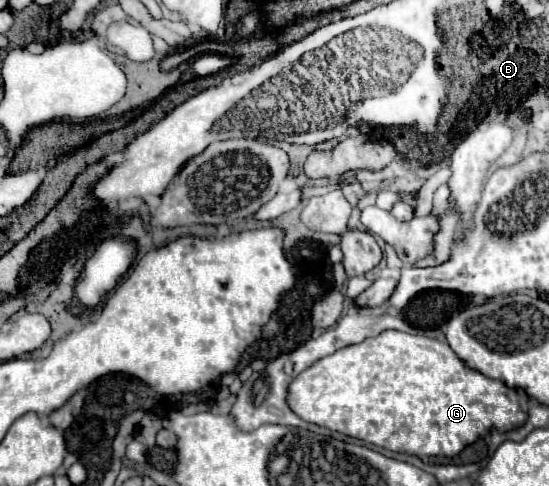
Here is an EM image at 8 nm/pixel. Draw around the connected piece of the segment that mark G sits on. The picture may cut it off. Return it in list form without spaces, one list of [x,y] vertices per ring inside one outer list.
[[[384,330],[360,344],[344,346],[334,354],[320,358],[290,382],[286,402],[292,412],[306,422],[418,458],[456,456],[476,438],[490,432],[490,428],[506,432],[522,426],[528,414],[528,396],[524,392],[510,390],[500,380],[470,370],[456,358],[446,342],[400,330]]]

